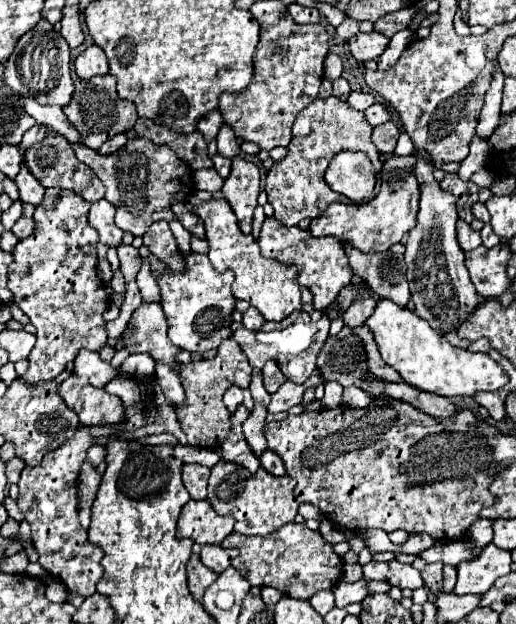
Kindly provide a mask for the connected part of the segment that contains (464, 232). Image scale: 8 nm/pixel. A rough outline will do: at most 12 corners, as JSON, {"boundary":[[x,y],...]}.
{"boundary":[[458,221],[458,243],[462,251],[482,245],[480,233],[466,221]]}

